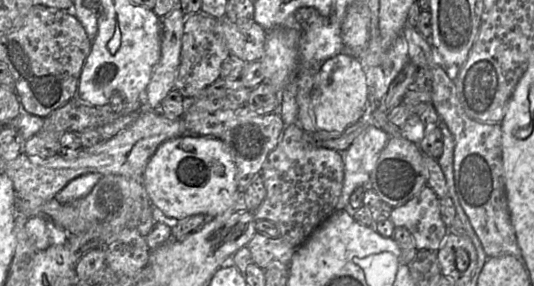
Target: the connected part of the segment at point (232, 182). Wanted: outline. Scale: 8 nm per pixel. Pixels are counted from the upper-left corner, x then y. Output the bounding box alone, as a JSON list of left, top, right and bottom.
[142,134,236,219]

